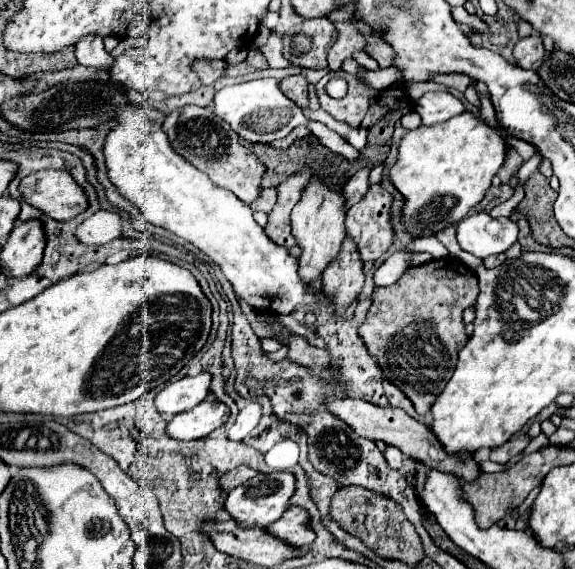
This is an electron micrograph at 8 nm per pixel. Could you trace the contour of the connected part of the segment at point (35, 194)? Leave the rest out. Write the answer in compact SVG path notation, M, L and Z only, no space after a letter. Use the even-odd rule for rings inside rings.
M42 169L20 179L22 199L56 221L66 221L82 213L88 203L78 183L58 169Z

